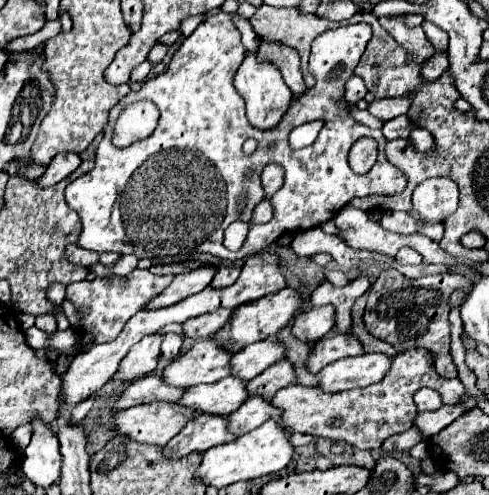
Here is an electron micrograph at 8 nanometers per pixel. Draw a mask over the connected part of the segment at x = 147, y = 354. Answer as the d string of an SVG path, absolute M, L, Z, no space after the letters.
M158 334L144 336L138 344L134 344L130 348L128 356L124 356L124 360L120 362L120 368L118 368L116 376L112 376L112 380L132 382L136 378L146 376L148 372L154 372L156 364L158 364L158 356L160 356L160 342L162 342L162 336L158 336Z

